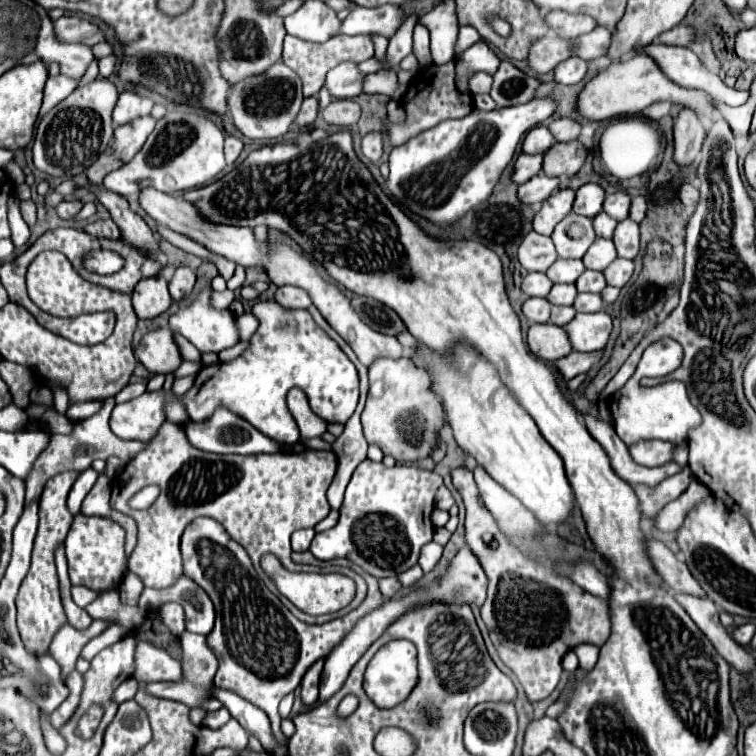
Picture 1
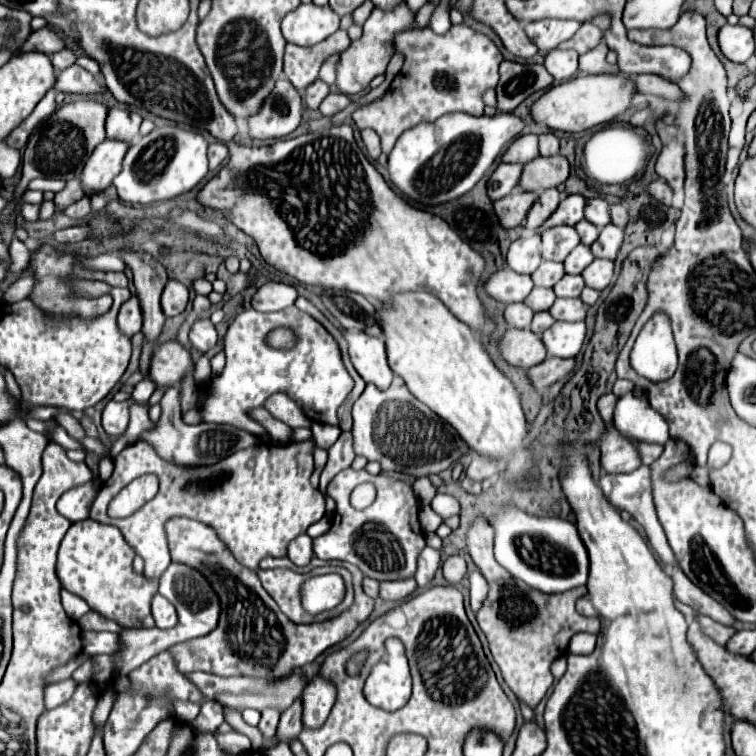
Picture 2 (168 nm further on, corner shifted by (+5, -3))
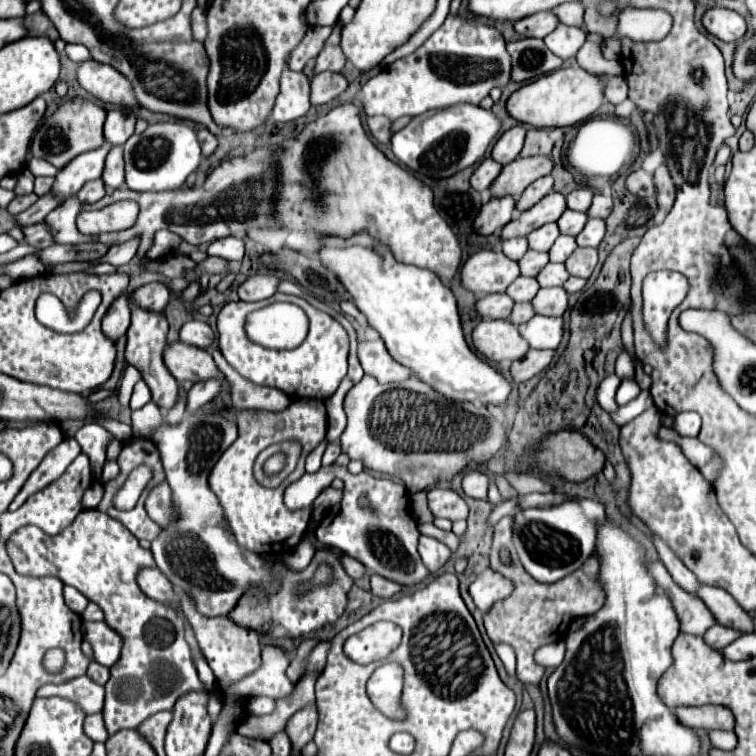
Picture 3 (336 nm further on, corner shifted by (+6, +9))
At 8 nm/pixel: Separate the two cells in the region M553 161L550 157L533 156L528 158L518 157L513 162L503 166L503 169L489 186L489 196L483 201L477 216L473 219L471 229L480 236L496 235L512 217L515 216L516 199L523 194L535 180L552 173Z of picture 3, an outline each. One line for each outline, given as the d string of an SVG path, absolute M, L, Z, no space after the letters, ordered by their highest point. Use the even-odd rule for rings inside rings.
M518 157L513 162L503 166L499 176L489 186L488 198L512 196L517 199L535 180L545 175L550 175L552 168L554 168L553 166L553 161L550 157Z
M512 196L487 198L473 219L471 229L480 236L496 235L515 216L515 203L516 198Z

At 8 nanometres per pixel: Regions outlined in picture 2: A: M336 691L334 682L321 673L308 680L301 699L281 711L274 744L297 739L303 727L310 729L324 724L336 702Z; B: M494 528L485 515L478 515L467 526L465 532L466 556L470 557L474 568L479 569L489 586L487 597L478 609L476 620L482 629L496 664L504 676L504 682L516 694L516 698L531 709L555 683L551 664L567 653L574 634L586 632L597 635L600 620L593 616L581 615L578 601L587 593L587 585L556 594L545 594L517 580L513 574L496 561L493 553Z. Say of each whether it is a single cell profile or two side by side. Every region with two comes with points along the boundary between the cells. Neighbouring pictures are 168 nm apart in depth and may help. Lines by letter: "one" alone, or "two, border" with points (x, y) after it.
A: two, border (301, 698), (302, 712), (303, 726)
B: one

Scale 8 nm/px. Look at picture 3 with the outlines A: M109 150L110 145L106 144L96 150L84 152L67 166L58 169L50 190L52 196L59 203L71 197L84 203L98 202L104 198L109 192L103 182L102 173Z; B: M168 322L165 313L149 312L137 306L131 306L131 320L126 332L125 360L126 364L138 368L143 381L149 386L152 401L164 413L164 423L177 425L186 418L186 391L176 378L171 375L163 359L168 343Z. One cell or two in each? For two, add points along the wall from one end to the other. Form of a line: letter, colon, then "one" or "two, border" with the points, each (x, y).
A: two, border (101, 178), (97, 177), (89, 180), (75, 194), (76, 196)
B: two, border (180, 386), (177, 402), (165, 414)

